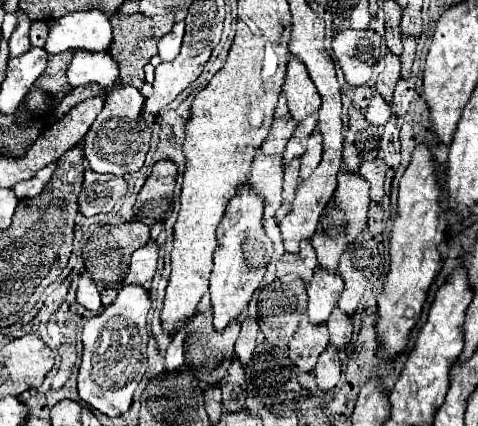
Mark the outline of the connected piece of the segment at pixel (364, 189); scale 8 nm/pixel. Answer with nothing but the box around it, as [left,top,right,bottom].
[310,170,370,272]

